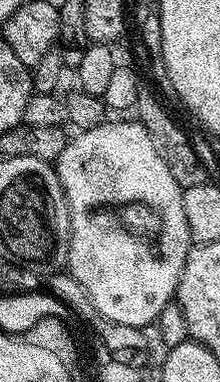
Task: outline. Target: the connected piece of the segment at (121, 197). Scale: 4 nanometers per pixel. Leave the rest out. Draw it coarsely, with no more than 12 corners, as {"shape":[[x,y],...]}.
{"shape":[[137,119],[55,163],[69,264],[145,329],[191,248],[183,190]]}

